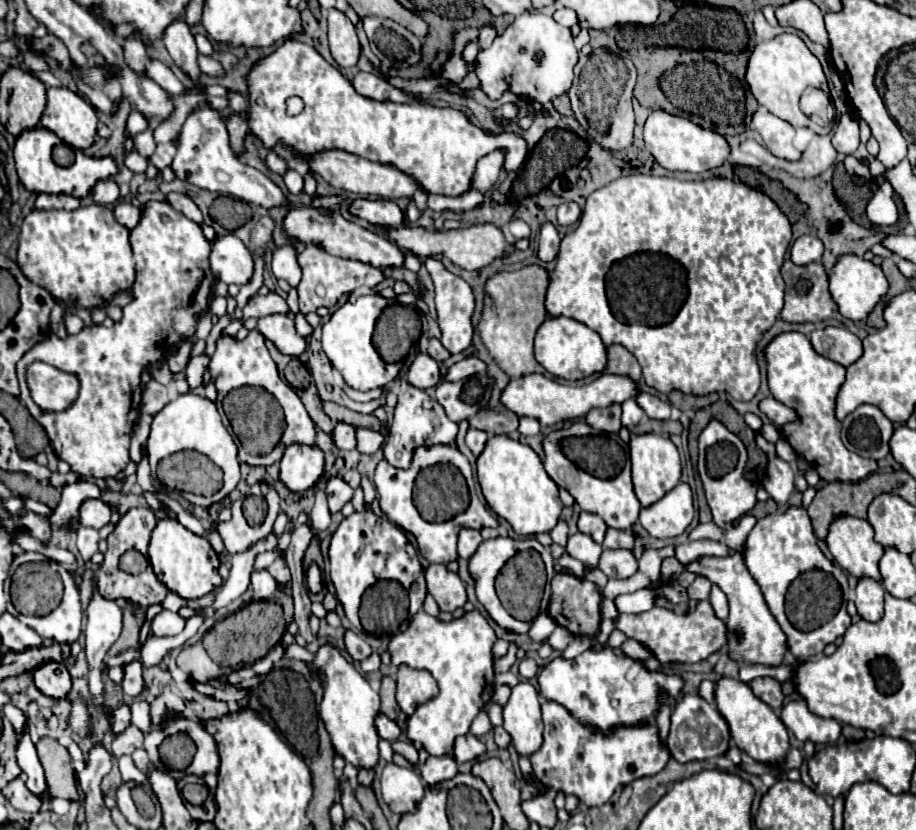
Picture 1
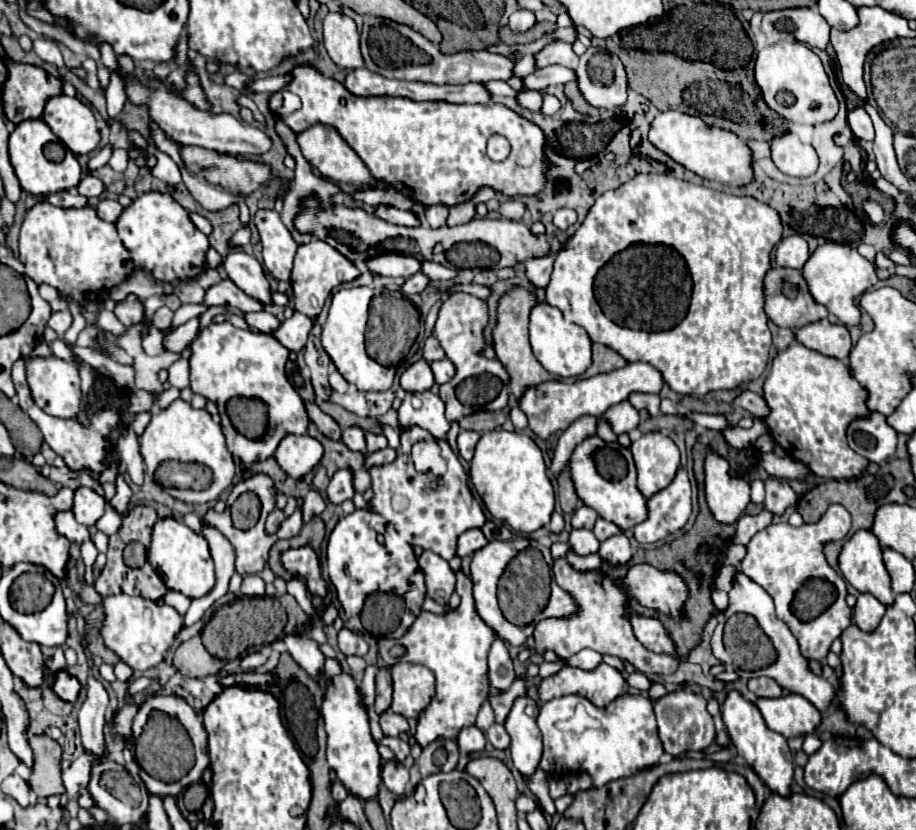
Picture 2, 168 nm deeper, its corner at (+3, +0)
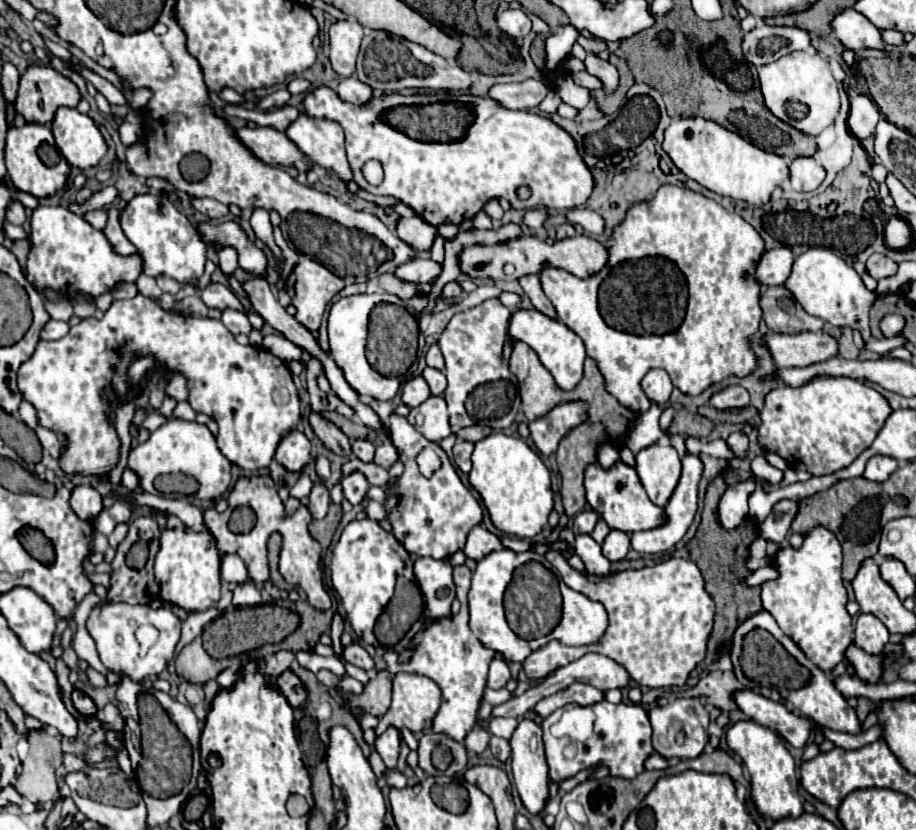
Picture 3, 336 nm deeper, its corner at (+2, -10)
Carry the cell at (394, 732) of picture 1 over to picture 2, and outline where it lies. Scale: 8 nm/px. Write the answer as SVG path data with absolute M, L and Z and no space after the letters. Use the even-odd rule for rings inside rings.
M385 711L381 715L381 729L385 735L389 737L397 737L399 733L407 733L409 731L409 723L403 715L397 715L393 711Z

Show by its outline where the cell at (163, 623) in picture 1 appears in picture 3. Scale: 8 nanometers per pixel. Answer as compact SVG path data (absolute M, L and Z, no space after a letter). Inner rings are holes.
M100 603L92 609L86 629L96 643L100 661L108 671L128 675L132 681L142 681L150 675L160 675L168 661L174 657L174 647L180 639L180 619L170 609L152 609L148 605L128 605L128 603ZM140 625L154 625L160 631L158 643L142 657L140 643L136 639L136 629Z

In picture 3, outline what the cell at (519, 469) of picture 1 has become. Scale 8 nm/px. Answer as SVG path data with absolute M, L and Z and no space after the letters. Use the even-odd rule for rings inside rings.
M492 433L486 439L478 441L471 455L472 469L470 471L470 485L480 493L490 519L496 529L500 529L506 535L518 537L518 539L534 539L548 523L548 515L554 509L552 503L552 489L550 489L550 471L542 463L542 459L520 439L520 437L508 437L504 433Z

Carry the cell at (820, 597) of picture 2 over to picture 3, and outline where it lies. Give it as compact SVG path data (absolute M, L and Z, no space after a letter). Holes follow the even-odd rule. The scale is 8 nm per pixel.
M820 525L804 537L800 549L794 549L792 545L780 547L768 559L778 571L778 579L760 585L762 607L818 669L830 673L844 659L844 651L854 639L852 617L846 611L848 595L840 577L842 545L838 537Z

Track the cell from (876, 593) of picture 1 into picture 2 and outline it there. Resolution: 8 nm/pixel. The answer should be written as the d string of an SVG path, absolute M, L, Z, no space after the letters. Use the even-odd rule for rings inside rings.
M863 593L857 597L857 605L853 607L853 619L861 631L867 631L867 633L875 631L883 615L885 615L885 605L879 603L873 595Z

